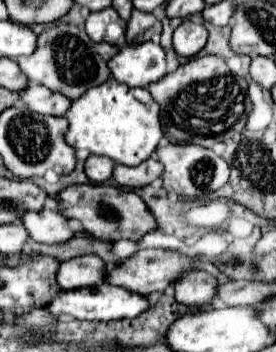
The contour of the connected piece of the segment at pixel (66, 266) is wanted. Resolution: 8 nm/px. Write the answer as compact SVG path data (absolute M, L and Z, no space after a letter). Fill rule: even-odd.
M85 254L61 262L61 268L57 272L57 282L65 290L75 290L83 286L97 286L105 282L105 276L107 276L105 262L97 254Z

